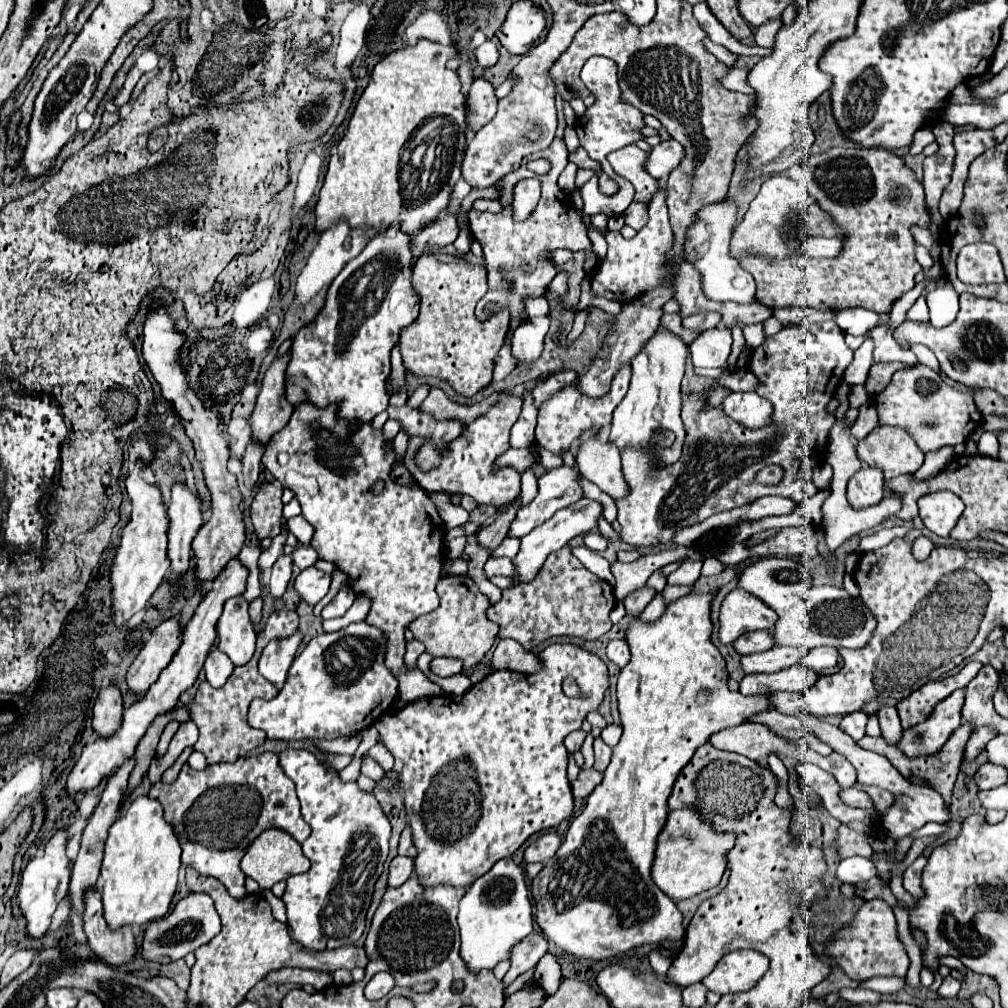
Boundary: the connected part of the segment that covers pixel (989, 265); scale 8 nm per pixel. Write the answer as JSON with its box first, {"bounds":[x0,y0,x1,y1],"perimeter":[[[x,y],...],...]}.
{"bounds":[958,244,1006,284],"perimeter":[[[970,244],[970,246],[964,246],[960,250],[960,254],[958,254],[958,278],[962,282],[974,284],[974,274],[978,272],[978,268],[980,268],[982,278],[988,278],[990,282],[1006,282],[1004,268],[1002,268],[998,250],[994,250],[994,246]]]}

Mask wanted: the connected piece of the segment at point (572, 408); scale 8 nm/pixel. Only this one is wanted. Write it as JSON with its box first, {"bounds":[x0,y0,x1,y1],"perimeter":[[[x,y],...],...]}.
{"bounds":[534,365,631,454],"perimeter":[[[623,365],[622,370],[616,374],[616,378],[614,378],[614,382],[612,382],[610,394],[606,394],[606,396],[602,396],[602,398],[598,398],[598,400],[580,394],[580,392],[576,390],[576,386],[568,386],[568,388],[560,390],[558,394],[554,394],[548,402],[544,402],[544,404],[540,406],[534,442],[536,442],[540,448],[550,450],[552,454],[562,454],[562,450],[570,450],[570,452],[576,450],[576,440],[578,440],[586,430],[590,430],[590,434],[598,434],[600,428],[608,426],[608,424],[612,422],[614,406],[618,406],[618,402],[622,402],[622,398],[626,396],[630,378],[631,365]]]}

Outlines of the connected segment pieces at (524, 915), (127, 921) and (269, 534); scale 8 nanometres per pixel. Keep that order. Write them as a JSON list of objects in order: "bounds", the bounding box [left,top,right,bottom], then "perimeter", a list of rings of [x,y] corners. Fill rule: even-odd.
[{"bounds":[458,860,532,972],"perimeter":[[[498,860],[492,870],[480,876],[460,900],[458,926],[462,936],[460,956],[472,972],[480,972],[484,968],[492,970],[500,960],[506,960],[508,950],[532,932],[532,902],[524,870],[514,864],[514,860]],[[500,882],[508,882],[508,888],[502,886],[498,890]]]},{"bounds":[100,796,180,930],"perimeter":[[[138,796],[132,806],[110,826],[108,840],[104,846],[102,870],[100,870],[100,894],[104,904],[104,918],[110,930],[118,930],[122,926],[144,926],[146,922],[154,922],[168,914],[172,896],[176,892],[178,870],[180,870],[180,844],[176,840],[174,828],[162,818],[162,806],[158,800],[148,796]]]},{"bounds":[250,484,282,538],"perimeter":[[[260,484],[254,496],[250,518],[258,538],[274,538],[280,534],[280,516],[282,516],[282,486]]]}]

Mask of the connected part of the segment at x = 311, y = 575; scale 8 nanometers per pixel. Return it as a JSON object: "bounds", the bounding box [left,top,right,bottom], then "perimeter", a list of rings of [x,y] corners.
{"bounds":[294,566,330,606],"perimeter":[[[314,566],[302,570],[294,580],[294,590],[298,592],[300,600],[304,600],[310,606],[318,604],[326,596],[328,588],[330,588],[330,576],[316,570]]]}

